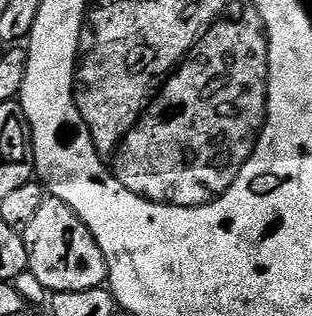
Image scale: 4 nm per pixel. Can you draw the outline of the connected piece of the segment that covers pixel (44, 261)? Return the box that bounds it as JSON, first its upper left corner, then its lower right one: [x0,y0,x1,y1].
[22,197,107,292]

